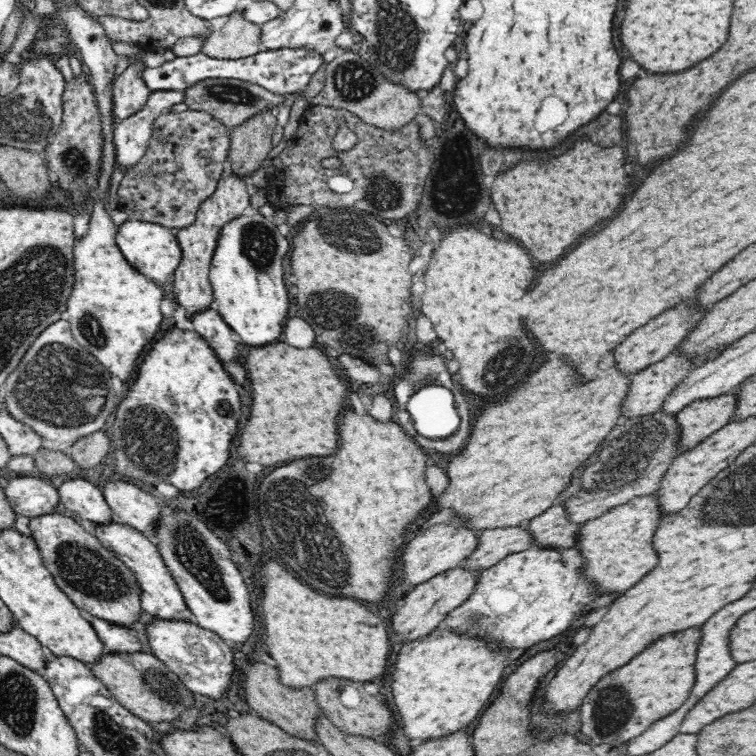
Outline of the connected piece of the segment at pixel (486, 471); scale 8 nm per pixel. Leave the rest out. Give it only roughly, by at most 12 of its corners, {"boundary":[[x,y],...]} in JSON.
{"boundary":[[562,358],[482,408],[432,508],[521,525],[622,422]]}

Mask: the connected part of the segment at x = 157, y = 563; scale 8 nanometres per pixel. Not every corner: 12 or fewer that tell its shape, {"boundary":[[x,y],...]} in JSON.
{"boundary":[[117,524],[92,534],[134,573],[144,612],[196,623],[148,535]]}

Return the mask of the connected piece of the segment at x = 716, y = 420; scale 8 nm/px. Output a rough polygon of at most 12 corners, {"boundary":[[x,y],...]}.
{"boundary":[[735,391],[675,413],[680,455],[731,422]]}

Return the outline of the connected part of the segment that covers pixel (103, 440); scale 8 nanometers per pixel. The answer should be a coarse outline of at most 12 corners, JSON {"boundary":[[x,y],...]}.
{"boundary":[[100,430],[74,442],[68,453],[82,469],[100,464],[111,439]]}

